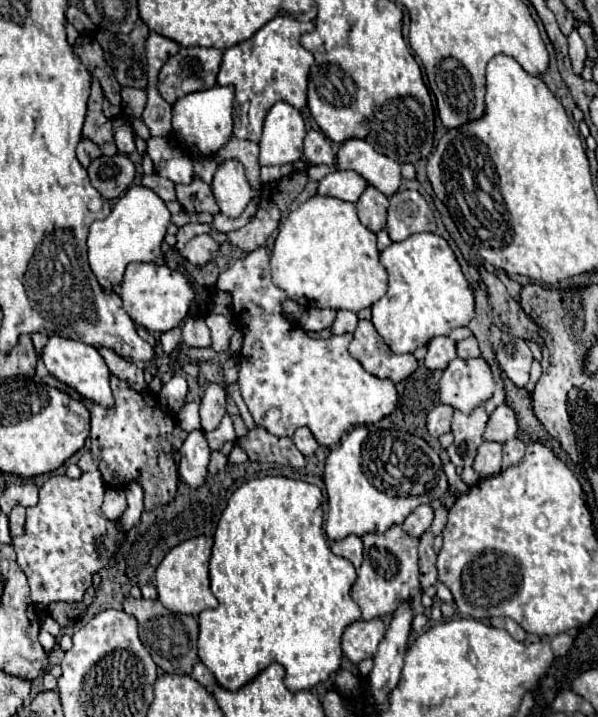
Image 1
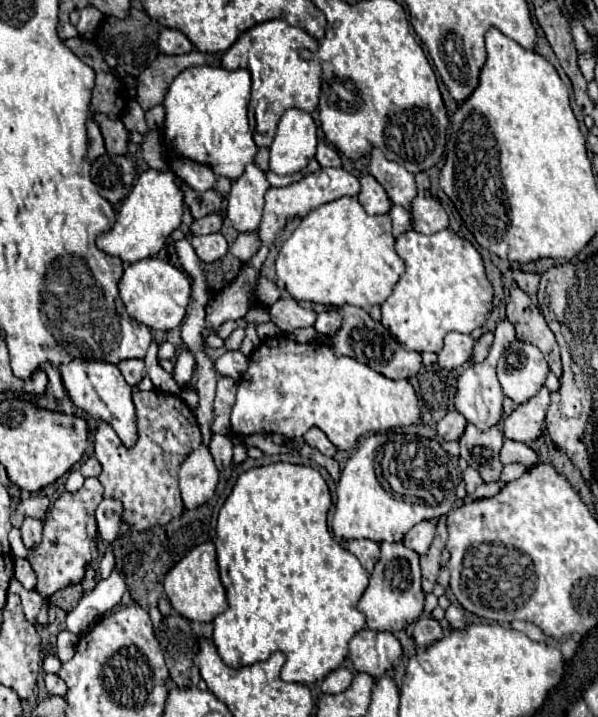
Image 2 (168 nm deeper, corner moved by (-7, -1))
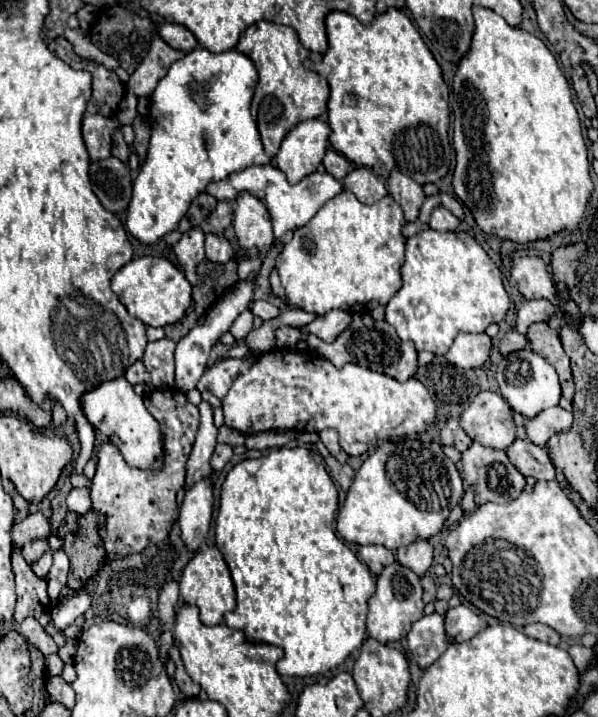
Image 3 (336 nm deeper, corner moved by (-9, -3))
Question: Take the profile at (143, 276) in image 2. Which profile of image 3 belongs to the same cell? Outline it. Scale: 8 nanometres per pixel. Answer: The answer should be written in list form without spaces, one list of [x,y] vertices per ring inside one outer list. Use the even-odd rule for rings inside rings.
[[[138,257],[126,263],[112,277],[112,291],[118,295],[118,299],[132,317],[140,319],[144,325],[150,327],[178,323],[192,301],[192,285],[188,283],[184,271],[180,271],[162,257]]]

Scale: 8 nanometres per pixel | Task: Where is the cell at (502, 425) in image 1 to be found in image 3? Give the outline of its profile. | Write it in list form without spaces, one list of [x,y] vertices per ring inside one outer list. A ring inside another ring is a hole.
[[[560,405],[548,407],[540,411],[540,415],[524,421],[528,439],[540,447],[544,447],[552,435],[568,429],[570,425],[572,425],[572,413],[564,411]]]

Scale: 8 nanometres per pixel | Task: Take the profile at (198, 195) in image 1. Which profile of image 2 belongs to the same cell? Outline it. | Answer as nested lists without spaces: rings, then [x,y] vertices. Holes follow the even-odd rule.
[[[182,185],[182,189],[184,189],[186,205],[188,205],[194,219],[202,219],[212,211],[218,211],[222,205],[222,197],[212,189],[204,191],[204,193],[198,193],[198,191],[190,189],[188,185]]]

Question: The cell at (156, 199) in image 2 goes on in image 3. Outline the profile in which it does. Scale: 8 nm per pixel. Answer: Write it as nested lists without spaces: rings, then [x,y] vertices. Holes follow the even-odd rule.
[[[194,49],[184,59],[176,61],[164,79],[156,85],[150,103],[152,115],[152,139],[144,167],[134,181],[134,193],[128,205],[126,229],[144,245],[158,243],[166,233],[174,231],[180,219],[186,215],[192,199],[206,189],[210,181],[226,179],[236,171],[244,171],[252,165],[270,165],[270,157],[264,153],[256,121],[250,112],[254,85],[258,73],[250,57],[238,51],[210,53],[206,49]]]

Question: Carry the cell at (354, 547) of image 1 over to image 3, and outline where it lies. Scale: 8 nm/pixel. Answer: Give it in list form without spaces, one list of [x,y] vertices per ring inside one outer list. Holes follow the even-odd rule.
[[[362,545],[358,555],[360,555],[360,561],[368,565],[372,575],[380,575],[380,571],[396,559],[394,551],[382,547],[382,545]]]

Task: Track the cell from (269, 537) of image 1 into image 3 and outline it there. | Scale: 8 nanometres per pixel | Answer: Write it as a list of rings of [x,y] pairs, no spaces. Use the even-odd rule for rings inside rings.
[[[294,447],[294,449],[272,449],[266,457],[260,459],[246,459],[234,465],[234,469],[228,473],[224,485],[222,485],[222,497],[220,497],[220,509],[216,517],[216,547],[222,551],[222,557],[230,569],[234,587],[236,587],[236,609],[234,615],[226,615],[224,623],[230,629],[238,629],[244,633],[246,641],[250,643],[268,643],[276,645],[284,651],[284,659],[276,663],[276,669],[282,677],[314,677],[314,675],[326,675],[328,671],[336,669],[354,649],[358,649],[366,637],[366,613],[368,613],[368,597],[376,589],[376,581],[370,575],[368,567],[358,561],[358,557],[334,535],[332,523],[338,509],[338,491],[324,467],[324,459],[308,449],[308,447]]]

